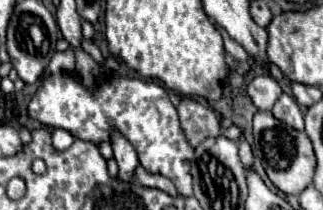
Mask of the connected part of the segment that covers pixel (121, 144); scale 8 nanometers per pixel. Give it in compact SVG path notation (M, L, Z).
M113 132L111 136L111 146L115 152L115 160L119 164L119 180L121 182L133 182L135 170L139 166L135 148L129 144L127 138L123 138L119 132Z

